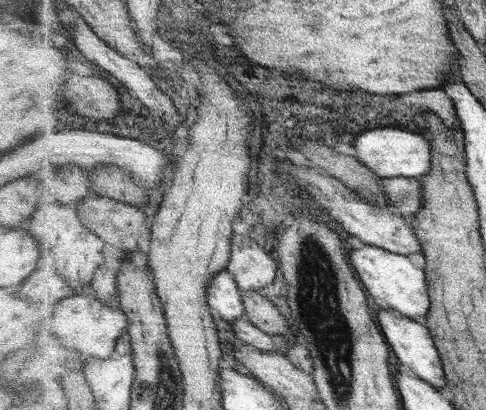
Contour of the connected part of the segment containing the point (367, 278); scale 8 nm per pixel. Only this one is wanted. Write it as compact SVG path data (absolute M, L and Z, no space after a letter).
M363 244L352 250L350 262L366 290L382 308L391 308L414 320L430 313L430 286L426 280L426 270L418 259L393 253L376 245Z

